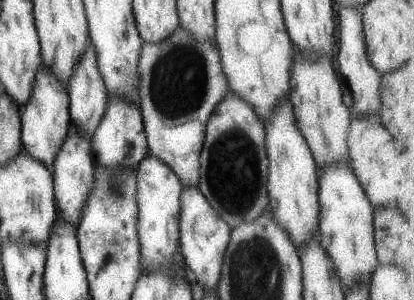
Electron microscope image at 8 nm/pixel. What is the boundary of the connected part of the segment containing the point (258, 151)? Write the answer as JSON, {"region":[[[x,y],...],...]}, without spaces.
{"region":[[[228,91],[211,111],[201,147],[198,191],[230,229],[253,222],[268,206],[268,162],[263,123],[245,101]]]}

